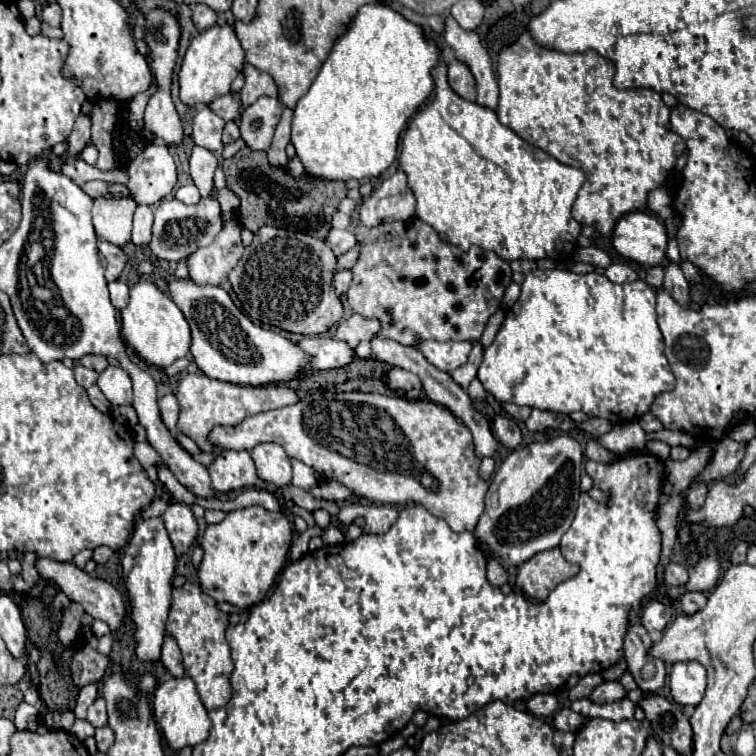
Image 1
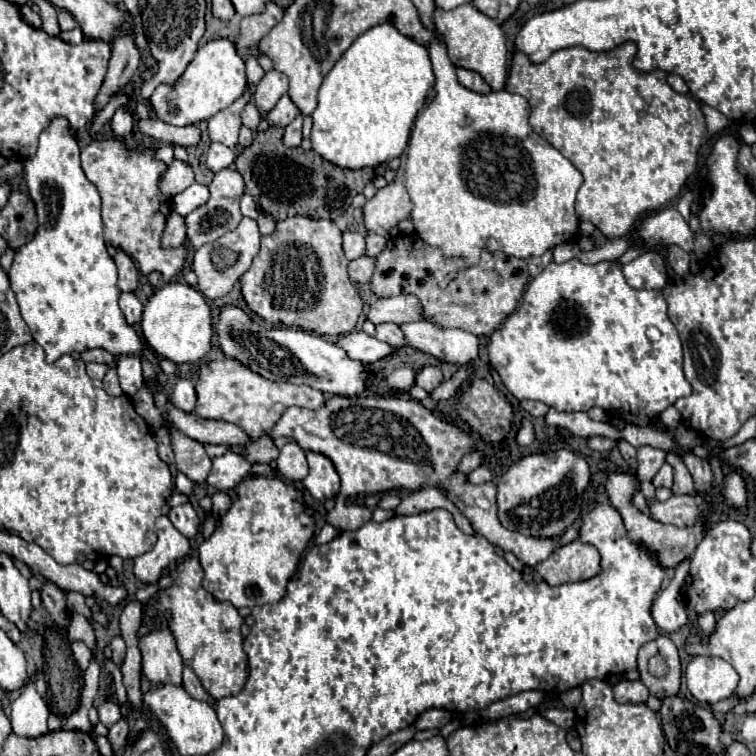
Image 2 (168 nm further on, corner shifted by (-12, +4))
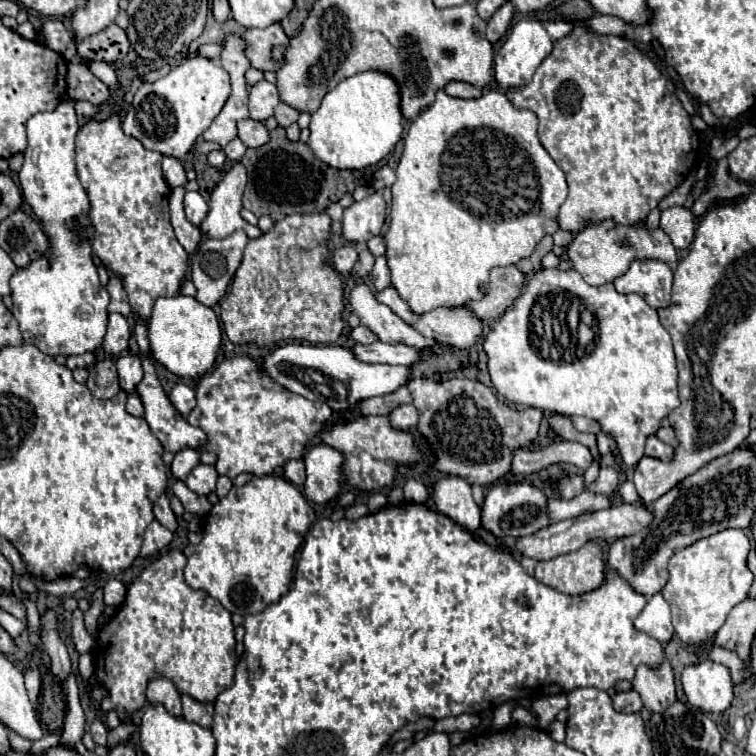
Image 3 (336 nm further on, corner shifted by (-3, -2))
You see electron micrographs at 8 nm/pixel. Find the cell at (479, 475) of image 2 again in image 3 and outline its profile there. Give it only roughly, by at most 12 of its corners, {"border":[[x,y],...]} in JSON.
{"border":[[443,476],[433,492],[437,510],[473,532],[481,508],[471,484]]}

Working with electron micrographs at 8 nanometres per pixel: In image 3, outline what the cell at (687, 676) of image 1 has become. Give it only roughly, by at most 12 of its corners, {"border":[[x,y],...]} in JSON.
{"border":[[701,660],[683,670],[683,692],[703,712],[733,700],[727,668]]}

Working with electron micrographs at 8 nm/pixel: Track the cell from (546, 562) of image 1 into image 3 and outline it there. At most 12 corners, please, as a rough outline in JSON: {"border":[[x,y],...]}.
{"border":[[587,542],[537,562],[535,578],[563,594],[605,580],[603,552]]}

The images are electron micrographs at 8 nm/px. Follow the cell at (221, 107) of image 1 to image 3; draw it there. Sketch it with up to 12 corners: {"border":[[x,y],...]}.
{"border":[[245,118],[237,122],[239,138],[247,148],[269,140],[263,122]]}

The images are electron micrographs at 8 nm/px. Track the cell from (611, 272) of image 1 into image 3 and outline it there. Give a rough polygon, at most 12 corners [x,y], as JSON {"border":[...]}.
{"border":[[633,260],[615,278],[621,294],[651,308],[671,302],[673,272],[661,260]]}

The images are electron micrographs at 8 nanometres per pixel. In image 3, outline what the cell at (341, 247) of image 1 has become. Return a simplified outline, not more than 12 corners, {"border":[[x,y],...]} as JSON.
{"border":[[347,244],[335,250],[333,266],[349,276],[357,262],[355,246]]}

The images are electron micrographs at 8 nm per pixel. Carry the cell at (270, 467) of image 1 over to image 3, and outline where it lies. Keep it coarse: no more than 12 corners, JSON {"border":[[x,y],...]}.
{"border":[[287,460],[285,478],[303,486],[305,468],[301,460]]}

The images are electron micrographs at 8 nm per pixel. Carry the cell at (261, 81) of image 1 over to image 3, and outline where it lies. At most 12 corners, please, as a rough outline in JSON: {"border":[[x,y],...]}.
{"border":[[261,80],[249,88],[253,120],[267,120],[279,104],[277,86]]}

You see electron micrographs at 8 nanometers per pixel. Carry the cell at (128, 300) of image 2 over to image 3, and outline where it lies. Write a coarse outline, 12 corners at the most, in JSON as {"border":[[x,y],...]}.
{"border":[[109,314],[103,350],[121,354],[131,328],[123,314]]}

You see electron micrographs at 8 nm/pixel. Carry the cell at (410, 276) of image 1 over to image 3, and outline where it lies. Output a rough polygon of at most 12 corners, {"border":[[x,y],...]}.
{"border":[[517,266],[493,268],[483,298],[463,306],[483,322],[497,320],[521,294]]}

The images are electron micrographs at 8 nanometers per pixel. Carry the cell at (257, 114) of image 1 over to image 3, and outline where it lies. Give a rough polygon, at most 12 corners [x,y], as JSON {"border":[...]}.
{"border":[[279,102],[273,116],[281,128],[297,122],[299,112]]}

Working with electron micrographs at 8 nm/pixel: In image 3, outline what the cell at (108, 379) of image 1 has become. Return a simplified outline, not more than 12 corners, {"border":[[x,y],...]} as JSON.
{"border":[[119,356],[121,390],[133,392],[143,378],[139,356]]}

